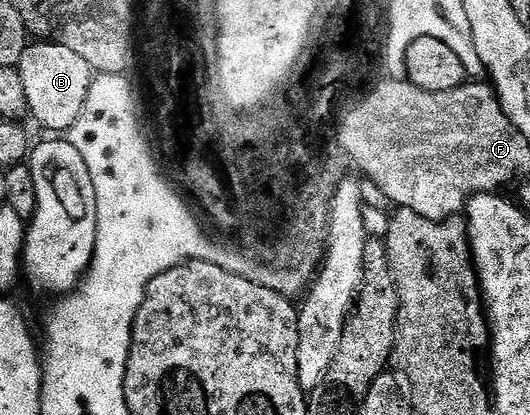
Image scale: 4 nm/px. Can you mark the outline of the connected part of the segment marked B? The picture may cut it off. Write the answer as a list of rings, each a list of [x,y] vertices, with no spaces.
[[[39,39],[28,44],[21,55],[17,66],[21,75],[21,83],[25,83],[25,99],[28,114],[39,125],[52,129],[52,134],[63,135],[77,123],[77,115],[81,115],[81,107],[85,107],[85,95],[89,95],[89,87],[93,70],[81,55],[69,51],[69,47],[56,43],[51,39]]]

